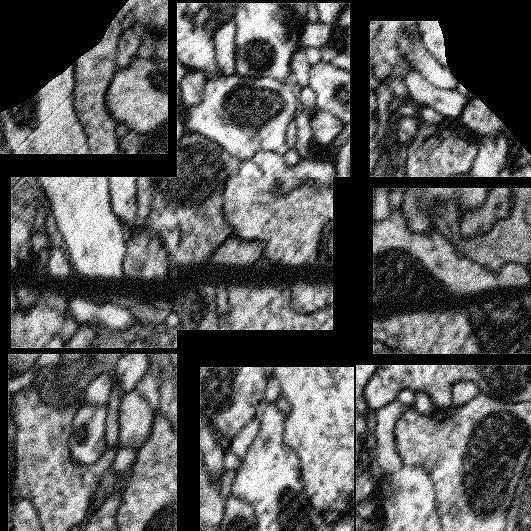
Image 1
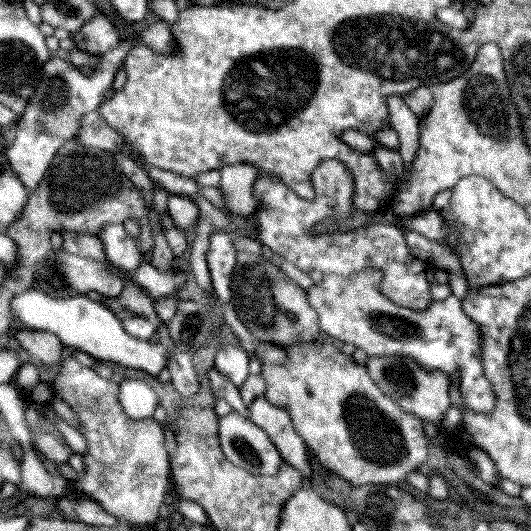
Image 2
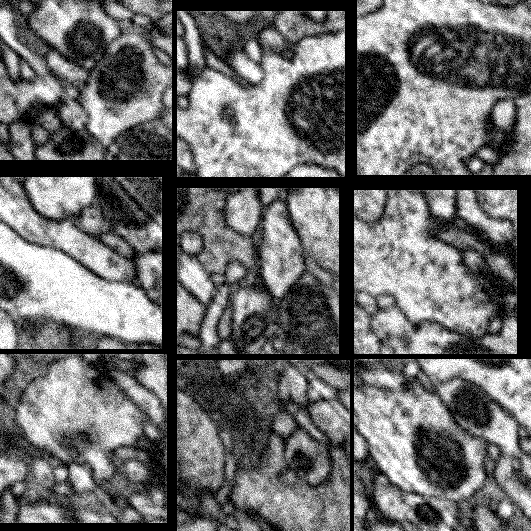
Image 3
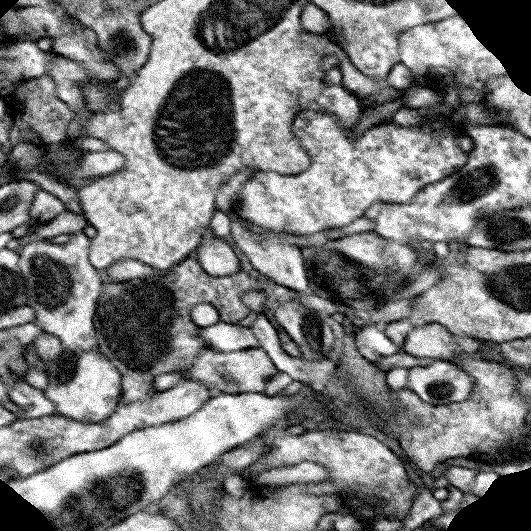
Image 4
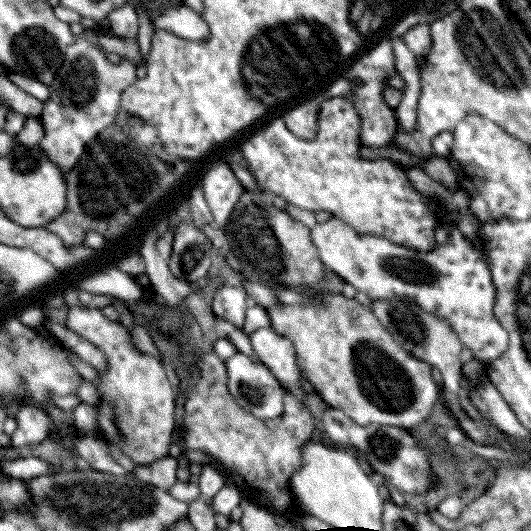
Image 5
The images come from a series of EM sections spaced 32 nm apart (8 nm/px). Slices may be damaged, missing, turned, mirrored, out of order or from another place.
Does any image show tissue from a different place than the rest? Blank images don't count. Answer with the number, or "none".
none

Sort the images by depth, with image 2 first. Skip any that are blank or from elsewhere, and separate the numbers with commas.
2, 5, 4, 3, 1

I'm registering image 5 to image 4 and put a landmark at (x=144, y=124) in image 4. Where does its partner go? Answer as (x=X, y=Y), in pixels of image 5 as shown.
(x=248, y=27)

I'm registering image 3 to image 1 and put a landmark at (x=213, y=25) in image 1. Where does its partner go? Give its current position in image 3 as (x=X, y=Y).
(x=38, y=59)

